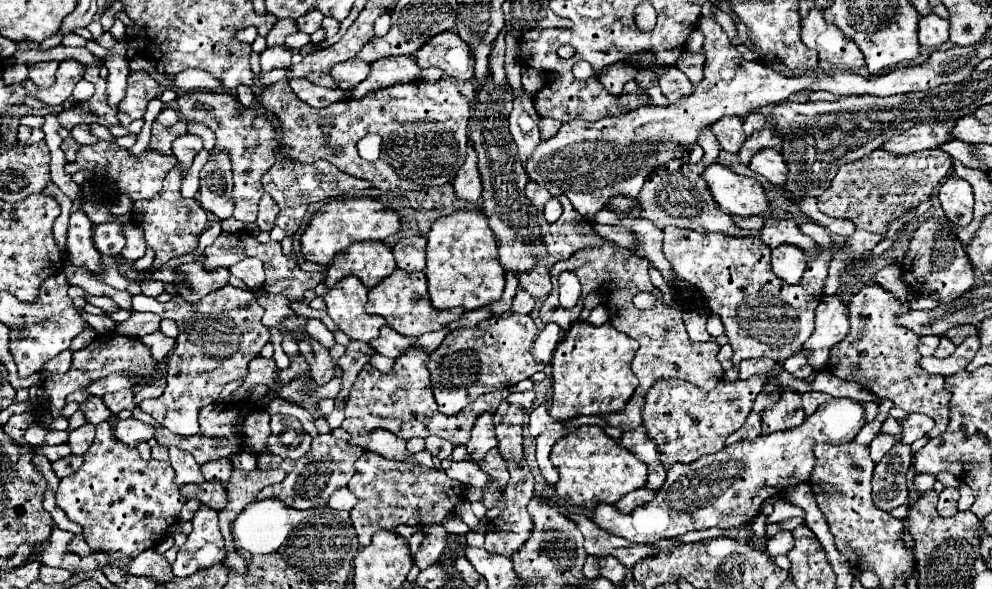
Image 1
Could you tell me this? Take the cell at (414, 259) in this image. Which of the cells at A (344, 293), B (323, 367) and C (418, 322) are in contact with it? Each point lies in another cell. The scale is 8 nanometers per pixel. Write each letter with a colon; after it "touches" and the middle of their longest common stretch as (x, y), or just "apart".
A: apart
B: apart
C: touches (409, 271)

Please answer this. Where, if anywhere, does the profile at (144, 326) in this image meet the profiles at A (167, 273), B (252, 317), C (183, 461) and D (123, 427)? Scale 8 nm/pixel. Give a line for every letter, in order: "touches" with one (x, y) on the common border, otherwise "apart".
A: apart
B: touches (149, 311)
C: apart
D: apart

